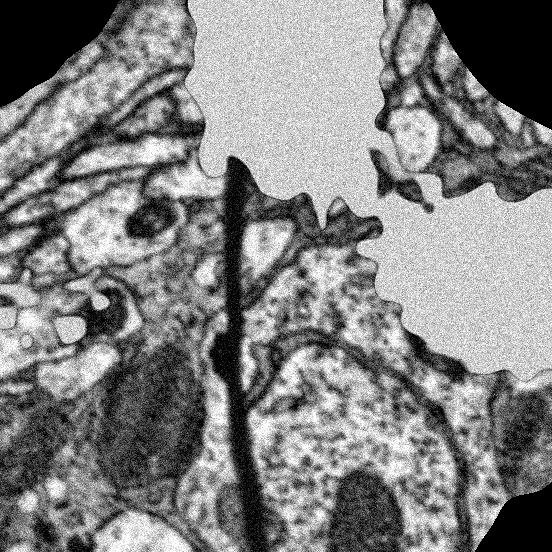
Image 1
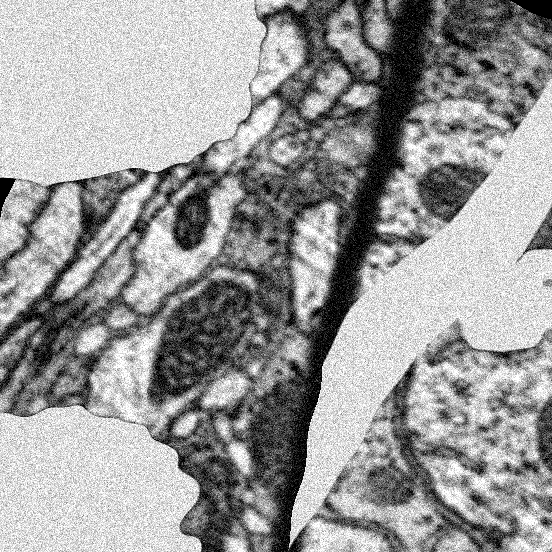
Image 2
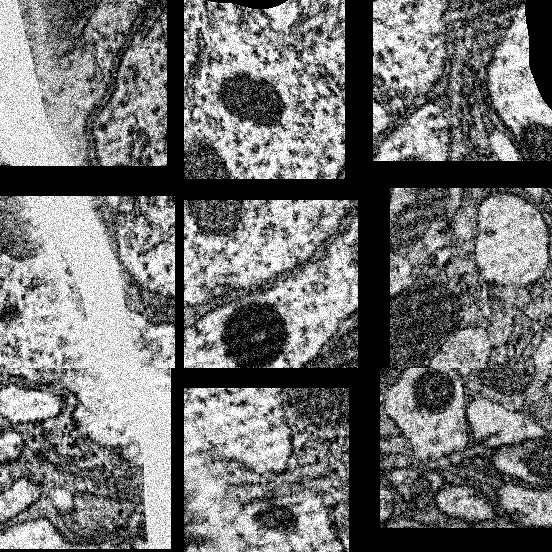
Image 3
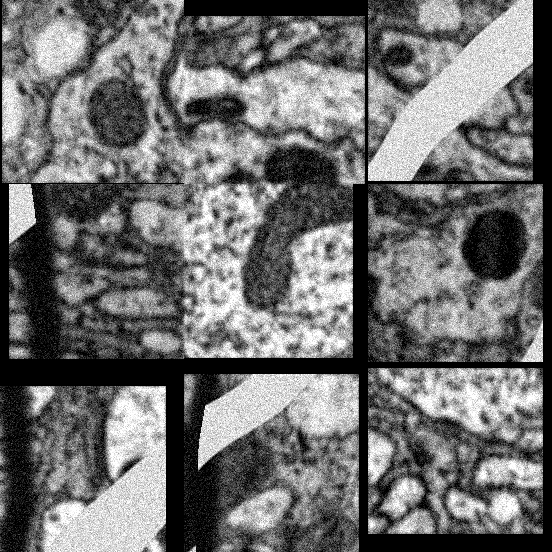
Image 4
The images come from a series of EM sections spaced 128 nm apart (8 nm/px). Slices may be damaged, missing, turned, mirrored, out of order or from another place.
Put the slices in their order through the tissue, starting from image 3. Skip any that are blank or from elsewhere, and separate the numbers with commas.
3, 4, 1, 2

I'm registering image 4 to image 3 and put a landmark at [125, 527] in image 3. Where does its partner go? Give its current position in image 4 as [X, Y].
[384, 52]

